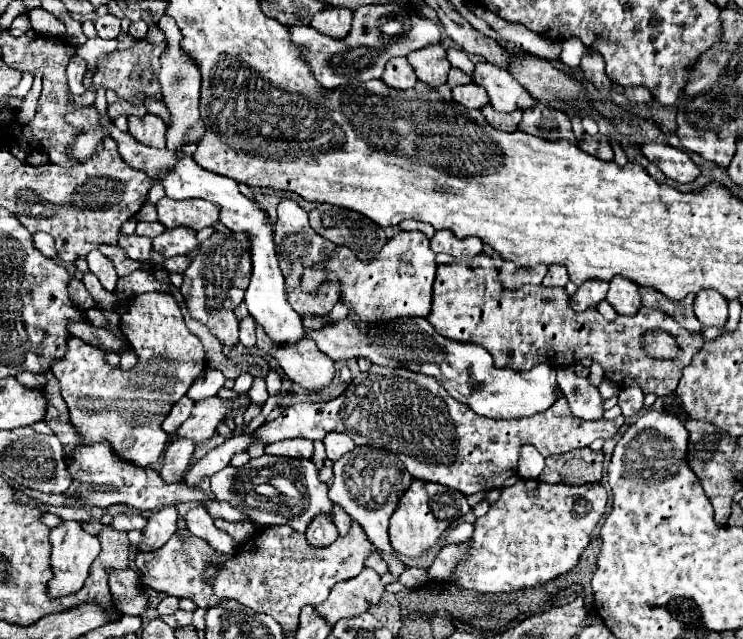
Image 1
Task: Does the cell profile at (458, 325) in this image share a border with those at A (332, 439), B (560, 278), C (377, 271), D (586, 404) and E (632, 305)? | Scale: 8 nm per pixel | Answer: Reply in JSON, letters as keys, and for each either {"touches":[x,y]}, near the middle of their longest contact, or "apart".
{"A":"apart","B":{"touches":[552,286]},"C":{"touches":[432,290]},"D":{"touches":[565,366]},"E":{"touches":[629,315]}}

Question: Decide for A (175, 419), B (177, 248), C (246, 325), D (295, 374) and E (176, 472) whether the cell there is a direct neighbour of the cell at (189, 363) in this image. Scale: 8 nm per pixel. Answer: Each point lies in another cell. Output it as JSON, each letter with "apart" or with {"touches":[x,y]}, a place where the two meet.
{"A":{"touches":[166,416]},"B":"apart","C":"apart","D":"apart","E":{"touches":[164,448]}}

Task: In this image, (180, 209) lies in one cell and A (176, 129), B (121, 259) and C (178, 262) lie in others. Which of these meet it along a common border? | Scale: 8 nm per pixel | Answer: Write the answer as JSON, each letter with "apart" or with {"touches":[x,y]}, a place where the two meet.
{"A":"apart","B":"apart","C":"apart"}

